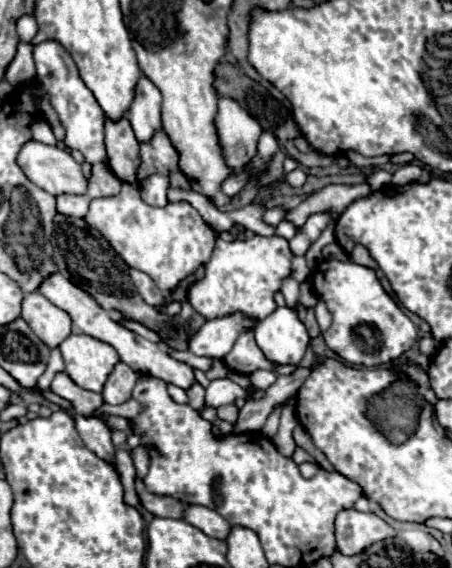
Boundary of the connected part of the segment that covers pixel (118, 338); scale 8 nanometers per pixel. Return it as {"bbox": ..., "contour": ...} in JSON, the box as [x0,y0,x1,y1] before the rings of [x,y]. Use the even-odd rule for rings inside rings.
{"bbox":[38,271,194,389],"contour":[[[58,271],[56,273],[50,273],[38,287],[38,293],[42,293],[46,299],[50,299],[56,307],[64,309],[70,319],[72,319],[72,331],[74,333],[86,333],[98,341],[104,341],[108,345],[112,345],[120,359],[130,365],[138,375],[152,375],[152,377],[158,377],[166,383],[172,383],[176,387],[182,387],[182,389],[190,389],[192,383],[194,383],[194,369],[182,361],[176,361],[174,357],[170,357],[160,343],[154,343],[154,341],[148,341],[124,327],[120,327],[116,321],[112,321],[108,317],[108,313],[82,289],[78,289],[76,285],[70,285],[70,281],[66,281],[66,277],[62,277]]]}

